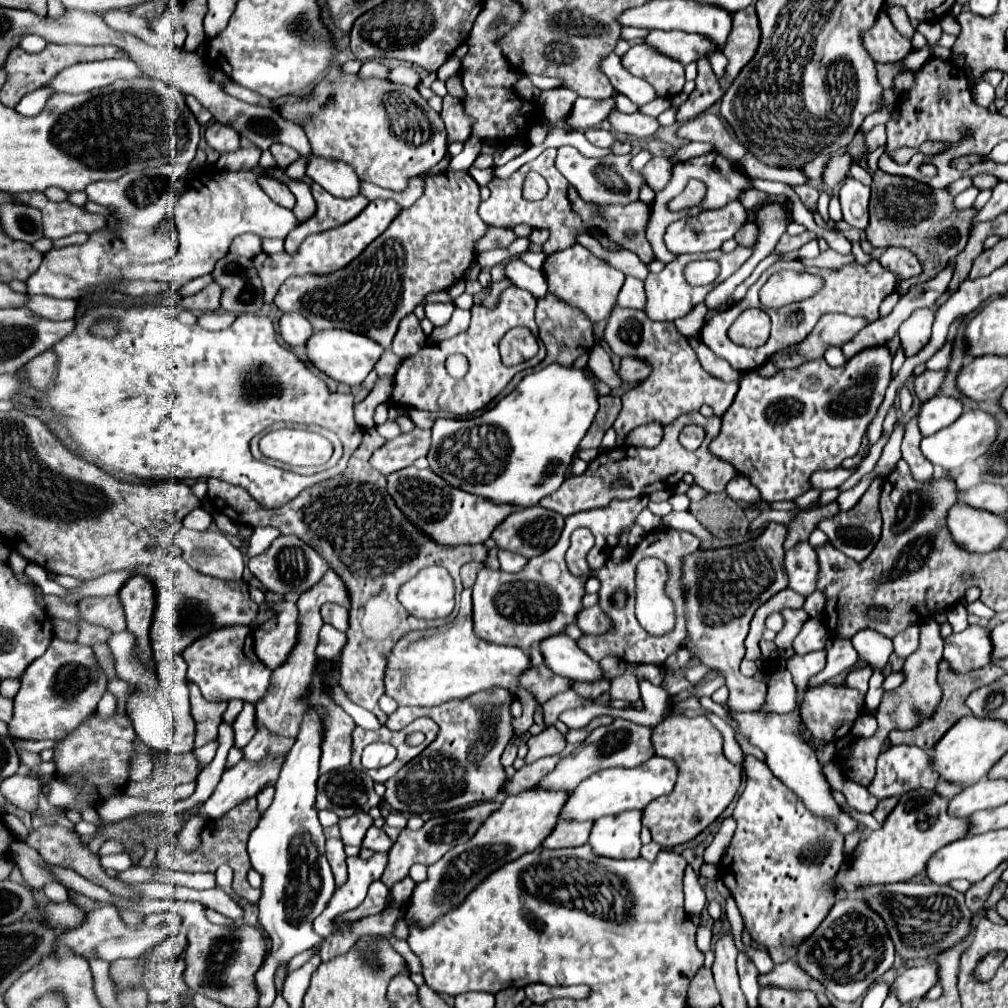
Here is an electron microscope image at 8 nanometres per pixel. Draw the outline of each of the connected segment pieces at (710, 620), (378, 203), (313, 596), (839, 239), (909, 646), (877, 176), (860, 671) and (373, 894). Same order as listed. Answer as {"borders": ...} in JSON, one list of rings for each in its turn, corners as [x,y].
{"borders":[[[[770,523],[766,531],[736,547],[724,547],[724,549],[710,549],[702,551],[698,549],[694,555],[686,557],[684,561],[684,587],[688,599],[698,599],[698,625],[688,625],[688,649],[694,657],[698,657],[704,665],[720,669],[726,677],[726,685],[730,691],[728,707],[732,711],[756,711],[766,705],[765,681],[757,681],[753,677],[740,675],[740,661],[744,657],[744,639],[748,635],[748,625],[760,605],[764,605],[772,595],[788,587],[788,577],[784,571],[784,541],[786,541],[788,529],[786,525]]],[[[376,199],[370,201],[370,205],[358,215],[354,217],[354,221],[338,227],[338,229],[330,229],[328,233],[316,233],[306,237],[306,241],[300,245],[296,255],[288,255],[288,253],[280,253],[280,255],[268,255],[268,253],[260,253],[254,257],[254,267],[260,273],[262,285],[264,285],[264,303],[272,303],[280,285],[288,279],[288,277],[296,277],[296,275],[306,275],[306,273],[330,273],[336,269],[342,269],[344,265],[348,265],[354,257],[358,257],[378,235],[382,235],[390,221],[394,221],[394,217],[398,217],[398,213],[402,211],[402,207],[388,199]]],[[[334,569],[326,571],[326,577],[322,577],[322,581],[318,581],[318,585],[314,585],[312,589],[308,589],[306,593],[300,595],[298,599],[298,609],[300,609],[300,639],[298,645],[294,647],[292,655],[288,657],[288,661],[274,669],[274,677],[272,677],[272,685],[266,693],[266,697],[256,705],[256,725],[264,725],[266,729],[270,729],[276,735],[290,735],[296,737],[298,735],[298,725],[302,719],[302,713],[306,709],[306,701],[304,697],[308,695],[312,681],[314,681],[314,667],[318,663],[316,659],[316,643],[318,643],[318,631],[322,627],[322,619],[320,619],[320,607],[322,603],[338,603],[344,609],[350,609],[350,595],[346,593],[346,585],[342,585],[342,579],[338,577],[338,573],[334,573]]],[[[816,225],[816,231],[818,231],[818,237],[826,239],[826,243],[828,243],[830,249],[834,249],[834,251],[838,251],[838,253],[842,253],[842,255],[850,255],[850,253],[852,253],[852,245],[850,245],[850,241],[848,241],[844,235],[840,235],[840,233],[836,233],[836,231],[820,229],[818,225]]],[[[908,625],[908,629],[898,633],[892,641],[894,641],[896,655],[900,655],[900,657],[912,655],[920,643],[920,625]]],[[[874,171],[872,199],[870,199],[870,225],[866,227],[866,237],[872,247],[908,247],[916,253],[922,275],[920,281],[928,281],[940,269],[944,269],[962,249],[970,237],[970,225],[976,217],[976,209],[954,209],[954,197],[948,189],[932,189],[926,183],[914,181],[902,175],[888,175],[884,171]]],[[[866,665],[866,667],[858,667],[858,669],[854,669],[854,671],[850,671],[850,673],[846,675],[844,685],[850,687],[850,689],[858,689],[860,693],[866,693],[866,691],[868,691],[868,681],[870,681],[870,677],[872,677],[872,673],[870,673],[868,665]]],[[[374,881],[368,889],[368,895],[364,899],[364,903],[356,909],[352,909],[350,913],[344,913],[342,917],[338,917],[336,921],[336,929],[340,929],[346,921],[356,921],[356,919],[362,919],[366,915],[376,915],[376,913],[382,913],[384,909],[384,903],[386,903],[386,895],[388,895],[388,889],[386,885],[382,885],[382,881]]]]}

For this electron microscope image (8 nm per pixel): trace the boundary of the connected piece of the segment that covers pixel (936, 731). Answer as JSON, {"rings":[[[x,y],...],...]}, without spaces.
{"rings":[[[940,661],[938,665],[938,685],[940,685],[940,689],[942,689],[942,699],[940,699],[940,703],[938,703],[934,715],[928,717],[928,719],[924,719],[924,721],[922,721],[918,727],[914,727],[914,729],[908,729],[908,731],[894,729],[894,731],[890,731],[890,735],[888,735],[890,743],[892,743],[892,745],[902,745],[902,743],[904,743],[904,745],[916,745],[916,747],[922,747],[922,749],[926,749],[926,751],[932,751],[934,745],[942,739],[942,735],[944,735],[960,717],[970,715],[970,709],[966,709],[966,705],[964,705],[964,701],[966,701],[966,697],[970,695],[970,691],[974,691],[974,689],[978,689],[978,687],[982,687],[982,685],[988,685],[988,683],[996,681],[998,677],[1002,677],[1002,669],[996,669],[996,665],[986,665],[986,667],[974,669],[974,671],[970,671],[970,673],[956,673],[956,671],[952,671],[952,669],[944,669],[944,661]]]}

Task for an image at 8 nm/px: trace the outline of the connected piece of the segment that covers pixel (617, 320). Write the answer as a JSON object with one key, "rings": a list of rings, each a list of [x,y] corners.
{"rings":[[[616,305],[608,317],[604,341],[616,355],[634,355],[652,365],[652,375],[622,395],[622,411],[614,423],[614,431],[620,439],[626,439],[632,429],[644,423],[660,421],[662,425],[668,425],[682,413],[698,411],[702,405],[710,405],[714,415],[724,415],[738,393],[738,383],[724,383],[702,369],[688,339],[674,327],[674,323],[650,321],[644,311]]]}

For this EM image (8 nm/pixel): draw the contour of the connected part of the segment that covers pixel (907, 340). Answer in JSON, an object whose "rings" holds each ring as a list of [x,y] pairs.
{"rings":[[[916,309],[900,325],[898,337],[900,337],[900,345],[902,345],[906,357],[916,355],[930,341],[932,323],[934,323],[934,311],[932,309]]]}

